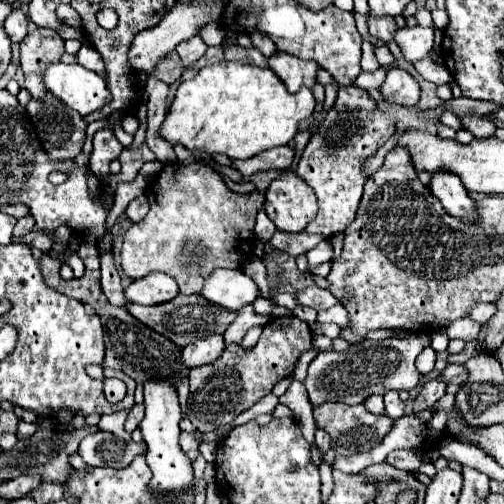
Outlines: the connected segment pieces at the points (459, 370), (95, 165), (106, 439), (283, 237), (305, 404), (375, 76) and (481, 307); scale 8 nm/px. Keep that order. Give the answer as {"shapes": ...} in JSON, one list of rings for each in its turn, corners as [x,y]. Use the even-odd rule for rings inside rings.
{"shapes":[[[[448,365],[440,377],[444,377],[446,383],[456,383],[456,385],[462,385],[468,377],[468,371],[464,369],[464,365]]],[[[100,129],[96,131],[94,139],[94,151],[90,157],[90,169],[97,178],[103,180],[109,175],[109,165],[118,159],[118,155],[122,153],[122,145],[120,141],[114,137],[112,129]]],[[[90,433],[80,441],[78,453],[90,467],[126,467],[136,455],[146,453],[146,445],[136,441],[122,441],[112,433]]],[[[276,231],[274,237],[268,241],[270,245],[274,245],[278,251],[284,251],[292,257],[298,257],[310,249],[314,249],[320,241],[324,241],[324,237],[318,235],[308,235],[306,231],[302,233],[284,233],[284,231]]],[[[292,381],[292,385],[288,387],[288,391],[278,397],[278,401],[286,407],[290,407],[290,411],[294,413],[296,421],[300,423],[300,429],[306,437],[306,441],[310,443],[311,447],[311,459],[312,462],[319,467],[322,456],[314,445],[314,433],[316,433],[317,426],[314,423],[314,417],[312,417],[312,405],[308,401],[308,395],[306,395],[306,389],[304,389],[304,383],[302,381]]],[[[382,67],[376,69],[376,71],[372,71],[372,73],[364,73],[364,71],[362,71],[362,73],[356,77],[354,85],[360,87],[360,89],[364,89],[364,91],[368,91],[368,95],[370,95],[374,101],[382,101],[380,85],[382,85],[384,77],[386,77],[386,69],[382,69]]],[[[478,303],[472,307],[472,313],[470,313],[470,319],[474,319],[476,323],[484,325],[490,321],[490,317],[496,313],[496,305],[494,303]]]]}

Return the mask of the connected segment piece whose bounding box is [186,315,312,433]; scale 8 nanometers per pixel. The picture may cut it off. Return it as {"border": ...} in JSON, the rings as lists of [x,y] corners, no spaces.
{"border":[[[294,315],[274,317],[264,327],[258,345],[250,353],[244,353],[240,345],[228,345],[220,361],[190,371],[190,397],[186,417],[202,433],[232,423],[236,415],[248,411],[254,403],[268,395],[278,381],[292,375],[300,353],[308,351],[310,347],[312,333],[304,321]]]}

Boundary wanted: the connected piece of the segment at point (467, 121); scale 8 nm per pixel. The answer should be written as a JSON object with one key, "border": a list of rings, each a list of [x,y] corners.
{"border":[[[466,115],[460,119],[462,127],[468,129],[474,137],[478,139],[484,139],[484,137],[492,137],[494,131],[496,131],[496,125],[484,117],[476,117],[476,115]]]}

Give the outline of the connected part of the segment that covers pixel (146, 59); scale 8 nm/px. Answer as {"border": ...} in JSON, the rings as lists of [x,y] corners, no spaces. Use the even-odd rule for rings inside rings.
{"border":[[[196,1],[192,3],[176,3],[174,9],[160,21],[160,25],[152,27],[152,29],[144,29],[144,33],[138,33],[134,37],[134,43],[130,47],[130,53],[128,53],[128,63],[132,65],[132,69],[136,71],[146,71],[146,73],[152,73],[154,65],[168,53],[172,51],[178,43],[182,41],[188,41],[190,37],[194,37],[204,23],[208,21],[220,21],[222,19],[222,11],[224,11],[224,5],[220,3],[208,3],[208,5],[198,5]]]}

